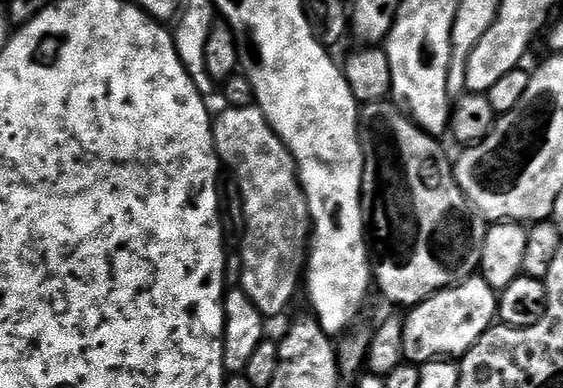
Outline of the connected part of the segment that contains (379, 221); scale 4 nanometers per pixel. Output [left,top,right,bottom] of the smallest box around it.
[360,99,486,307]

